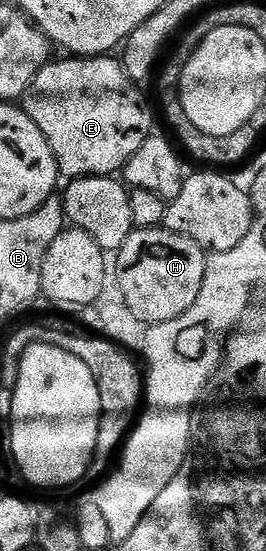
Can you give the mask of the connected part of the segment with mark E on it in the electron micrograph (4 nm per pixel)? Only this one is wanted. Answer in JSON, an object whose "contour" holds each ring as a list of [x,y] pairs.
{"contour":[[[60,57],[55,61],[50,61],[36,74],[34,81],[28,87],[28,94],[22,100],[22,106],[26,114],[30,117],[30,121],[34,121],[34,125],[38,125],[38,129],[42,129],[42,137],[46,137],[46,141],[50,141],[50,149],[56,158],[56,164],[60,170],[61,176],[65,180],[84,179],[87,175],[106,175],[115,176],[117,173],[123,172],[124,166],[130,161],[130,157],[134,157],[134,153],[138,153],[138,149],[142,149],[142,145],[148,140],[148,136],[153,134],[152,115],[148,112],[148,107],[144,104],[144,99],[140,96],[141,88],[133,83],[132,78],[124,71],[124,64],[116,57]]]}

